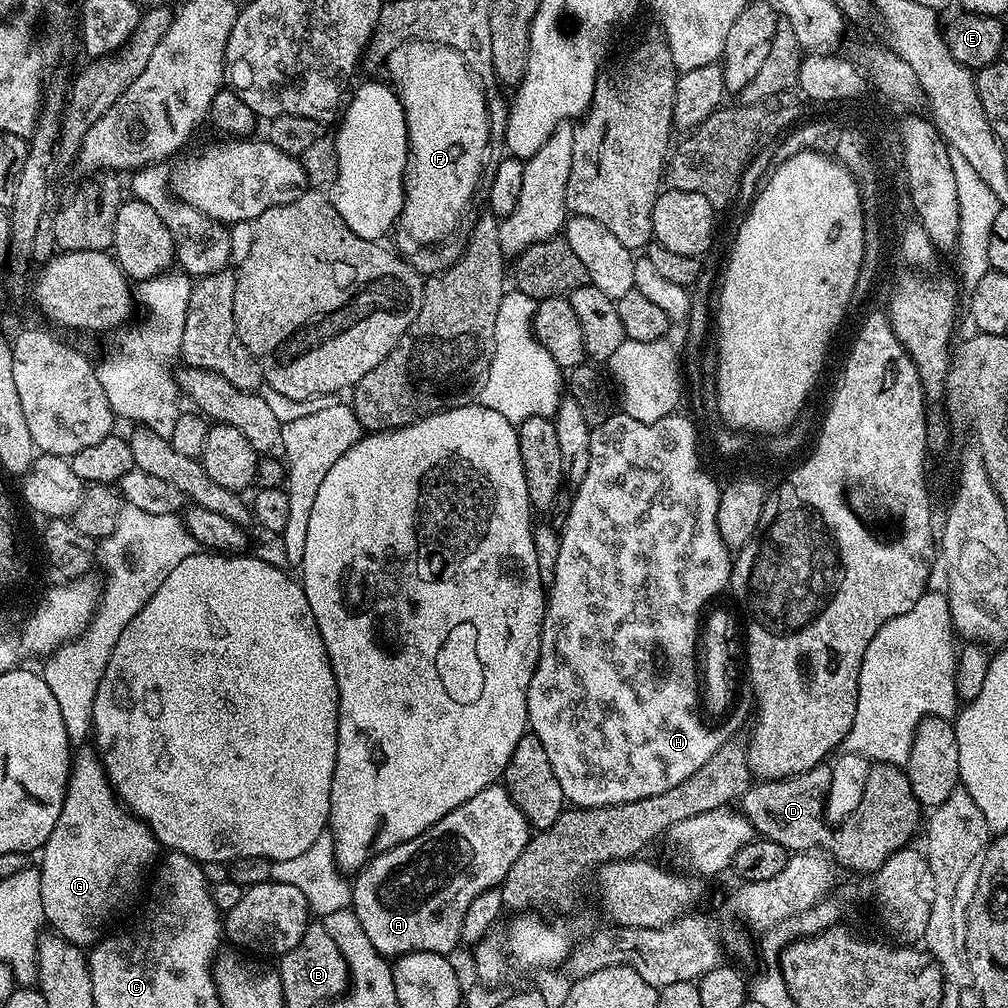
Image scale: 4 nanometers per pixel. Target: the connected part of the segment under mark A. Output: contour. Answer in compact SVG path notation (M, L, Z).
M497 782L488 785L487 788L478 790L478 794L474 794L474 798L470 798L466 802L462 802L462 806L450 810L450 814L446 814L446 818L434 822L434 826L430 826L425 832L418 834L418 838L410 838L390 850L376 853L359 872L355 873L354 879L351 881L352 903L350 908L352 912L356 911L356 920L360 923L360 928L364 931L364 936L368 939L369 946L378 955L389 956L389 958L405 956L411 952L452 954L456 944L459 945L461 943L462 918L466 918L466 910L470 910L470 902L474 902L474 898L478 898L478 894L482 894L486 890L499 888L501 882L506 878L510 866L514 866L514 861L518 859L518 854L522 854L522 850L526 850L529 835L530 825L522 814L522 810L518 810L518 806L504 789L503 783Z

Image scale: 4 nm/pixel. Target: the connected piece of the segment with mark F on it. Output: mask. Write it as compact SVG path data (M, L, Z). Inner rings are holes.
M412 46L392 55L392 70L387 79L394 85L400 98L408 127L408 162L404 172L404 205L399 220L394 225L395 247L417 272L435 274L444 272L464 252L470 231L468 207L472 195L480 184L484 172L484 155L488 152L488 127L490 121L484 115L480 94L475 84L468 80L459 57L444 49Z

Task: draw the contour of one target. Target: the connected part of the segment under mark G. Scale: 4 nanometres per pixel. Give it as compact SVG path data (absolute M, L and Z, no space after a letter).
M91 747L82 749L77 756L75 753L70 760L68 789L62 802L62 814L58 814L58 822L54 830L50 830L50 838L39 853L42 910L47 927L63 940L69 940L71 944L77 946L95 944L102 936L100 923L110 919L112 911L119 904L126 903L139 890L144 875L146 880L150 869L157 863L156 851L158 845L155 834L149 830L144 821L132 815L116 795L108 775L104 773L100 757Z

